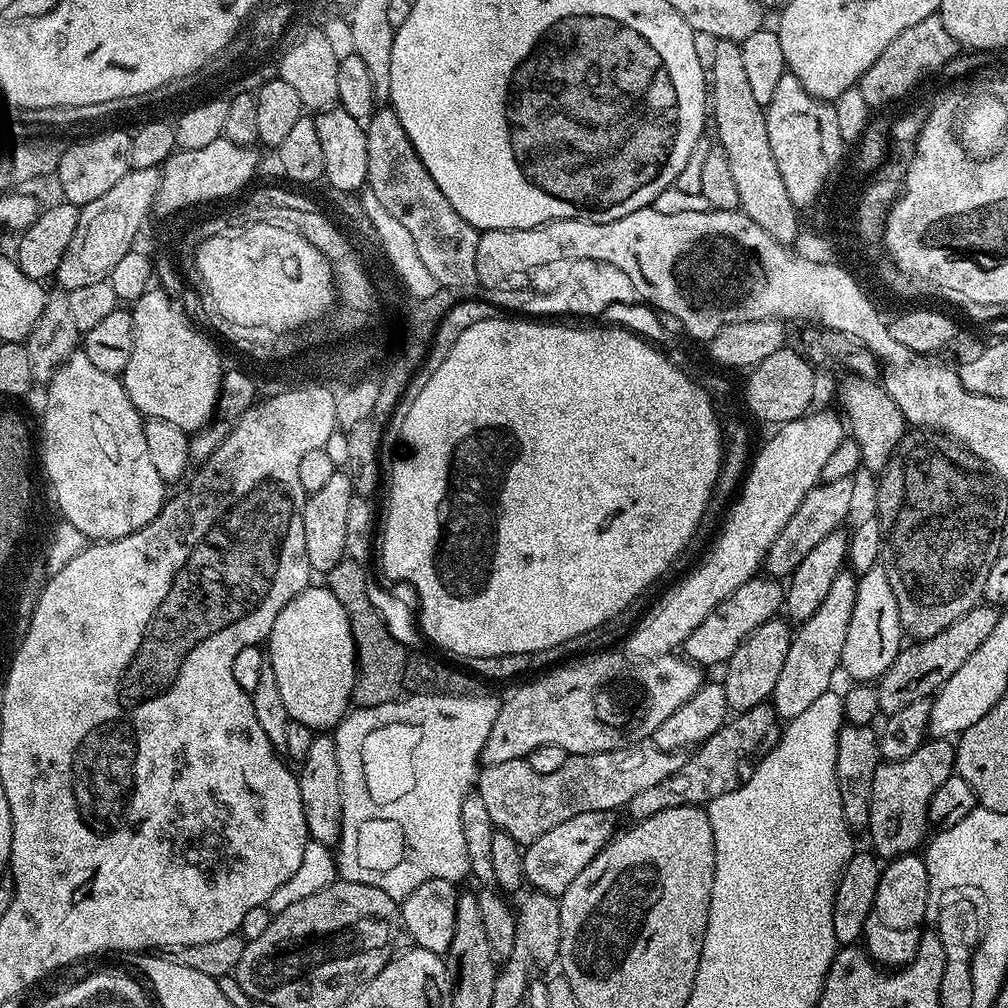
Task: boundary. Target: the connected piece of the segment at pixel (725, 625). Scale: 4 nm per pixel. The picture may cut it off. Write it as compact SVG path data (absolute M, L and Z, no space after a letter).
M763 578L764 580L747 580L730 598L723 600L710 614L706 614L706 619L700 625L694 626L694 634L686 638L682 645L682 652L693 665L701 669L712 668L715 664L719 666L727 665L728 660L738 650L741 640L747 640L749 634L758 626L762 626L765 621L771 619L784 604L785 589L780 588L773 579Z

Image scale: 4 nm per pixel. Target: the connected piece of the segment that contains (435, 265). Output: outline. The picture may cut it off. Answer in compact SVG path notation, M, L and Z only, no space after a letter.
M376 116L375 124L368 124L368 178L367 185L406 226L410 238L414 238L414 247L418 249L418 258L430 270L434 282L441 288L449 288L456 294L468 294L472 287L480 284L476 269L476 255L480 232L473 224L468 224L454 206L450 206L450 198L438 190L438 182L430 178L426 166L418 158L406 130L402 130L402 122L397 116Z

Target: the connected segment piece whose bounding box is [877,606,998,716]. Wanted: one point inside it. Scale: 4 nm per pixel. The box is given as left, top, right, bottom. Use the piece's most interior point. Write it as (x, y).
(919, 670)

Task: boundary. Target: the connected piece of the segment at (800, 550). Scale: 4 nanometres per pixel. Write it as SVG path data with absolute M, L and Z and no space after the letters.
M852 478L829 480L809 490L806 498L802 498L802 506L798 506L798 510L794 510L793 516L790 517L790 522L782 526L778 538L774 538L774 546L770 546L767 556L764 557L762 568L769 577L791 576L798 562L802 562L802 558L806 558L806 554L810 554L810 550L814 550L814 546L818 546L818 542L826 538L826 534L845 523L843 520L847 518L848 511L852 508L852 499L856 496L856 482Z

